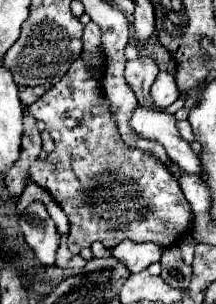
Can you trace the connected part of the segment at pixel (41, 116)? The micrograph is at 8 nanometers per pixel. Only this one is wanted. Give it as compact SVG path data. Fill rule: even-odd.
M79 57L57 85L27 107L37 121L47 125L55 141L55 151L47 159L33 161L31 181L47 189L67 213L71 225L67 245L75 255L95 241L101 241L107 249L125 239L157 243L163 249L173 247L191 229L191 205L187 205L177 179L155 155L123 143L103 97L103 75L91 73L89 67ZM81 179L95 179L95 195Z

